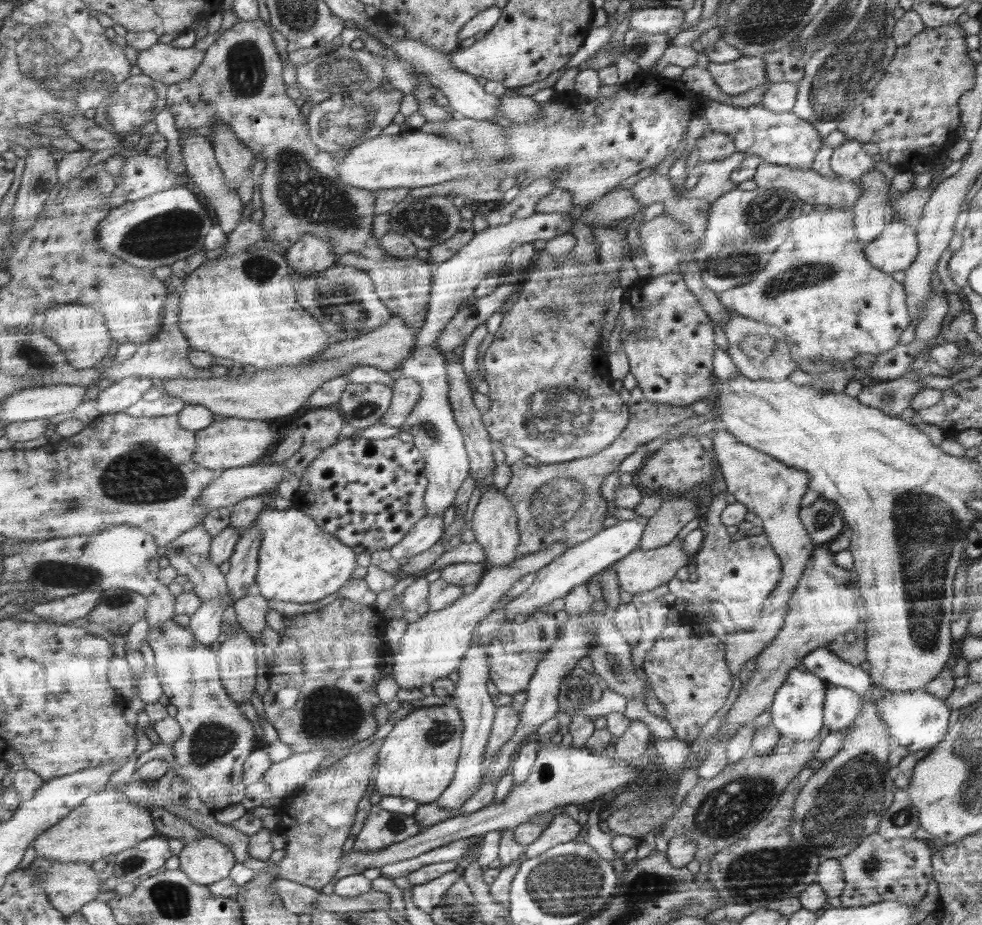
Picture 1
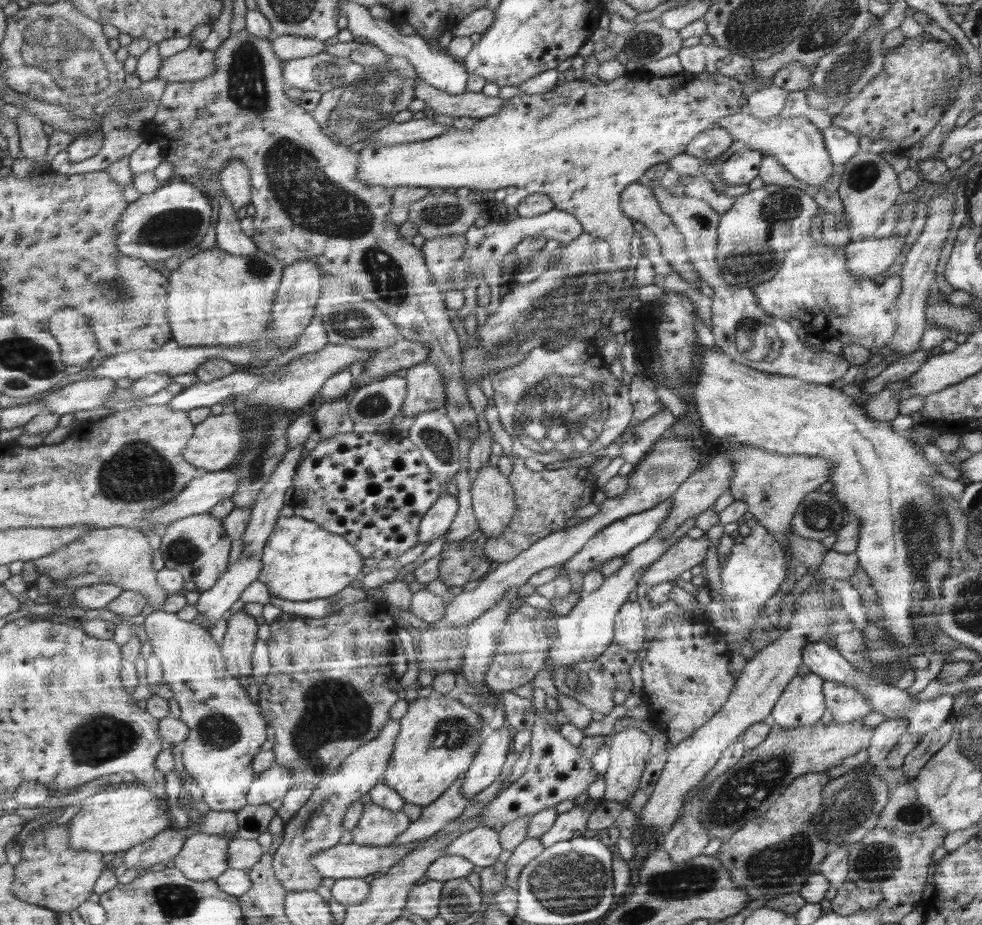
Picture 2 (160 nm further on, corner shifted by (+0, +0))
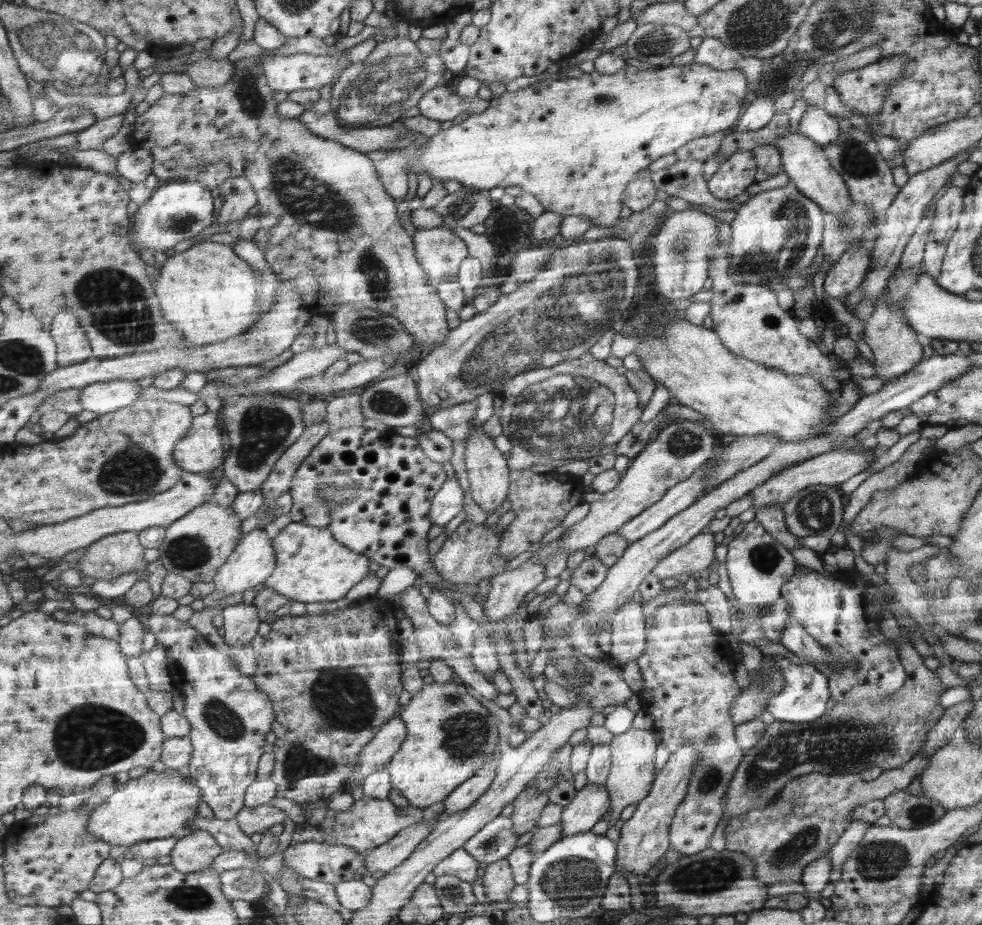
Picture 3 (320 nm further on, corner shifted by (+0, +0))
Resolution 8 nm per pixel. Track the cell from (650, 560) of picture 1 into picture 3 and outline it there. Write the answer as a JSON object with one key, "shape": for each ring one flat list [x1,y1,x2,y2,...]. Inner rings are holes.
{"shape":[[712,533,697,534,684,546,673,550,665,556,652,572,660,579,679,576,686,572,686,577,692,573,709,568,714,562,714,536]]}

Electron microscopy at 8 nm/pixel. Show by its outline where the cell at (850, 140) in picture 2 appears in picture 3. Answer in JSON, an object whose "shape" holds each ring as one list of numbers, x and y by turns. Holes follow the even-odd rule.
{"shape":[[812,105,804,110,798,131,822,146,835,141,842,132,838,118,829,115,822,107]]}

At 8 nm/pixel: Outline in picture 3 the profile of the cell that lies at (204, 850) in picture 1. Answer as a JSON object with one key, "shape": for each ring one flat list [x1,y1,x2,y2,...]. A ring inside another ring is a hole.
{"shape":[[206,831,192,832,182,835,176,842,174,850,169,854,172,857,171,866,182,873,198,873,209,869,214,858,220,857,222,848,217,840]]}

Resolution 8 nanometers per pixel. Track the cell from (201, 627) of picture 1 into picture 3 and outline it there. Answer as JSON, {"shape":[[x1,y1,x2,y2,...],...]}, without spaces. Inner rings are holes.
{"shape":[[254,529,243,534,234,547,233,553,228,556,226,562,214,575,213,581,216,586,214,591,203,599,204,606,206,608,224,609,224,598,226,596,235,592,244,592,246,588,254,588,257,584,262,584,273,574,276,564,276,550,274,550,272,539,265,529]]}

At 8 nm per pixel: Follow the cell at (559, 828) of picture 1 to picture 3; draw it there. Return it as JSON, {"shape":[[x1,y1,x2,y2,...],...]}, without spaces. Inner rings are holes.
{"shape":[[587,783,581,790,576,791,572,802,562,810,560,818,562,838,591,831,609,810,607,788,603,784]]}

